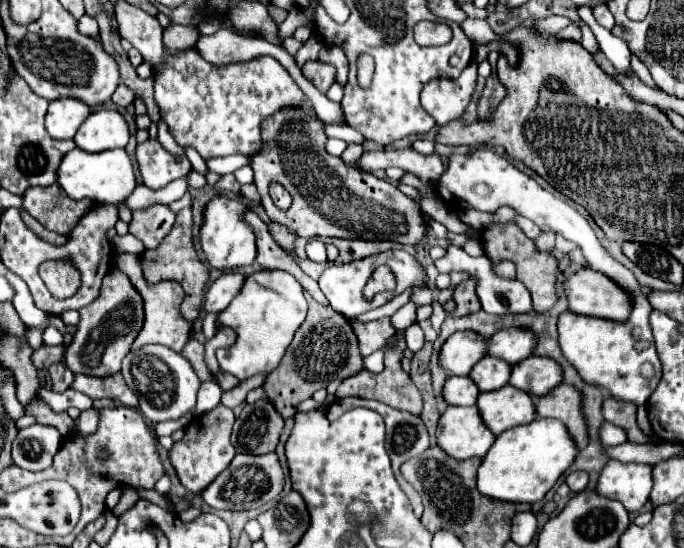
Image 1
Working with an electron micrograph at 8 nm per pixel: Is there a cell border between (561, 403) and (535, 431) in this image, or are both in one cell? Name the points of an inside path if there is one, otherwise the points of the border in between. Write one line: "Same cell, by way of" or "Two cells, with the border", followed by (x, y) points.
Two cells, with the border (536, 416), (562, 421), (571, 439), (575, 442), (578, 452)

